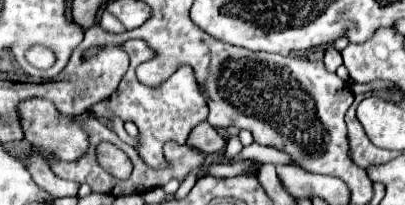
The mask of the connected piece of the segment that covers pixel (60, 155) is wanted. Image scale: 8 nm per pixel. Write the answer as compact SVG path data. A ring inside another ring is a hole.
M27 98L17 106L19 118L21 118L21 128L25 134L25 140L29 140L31 146L37 146L45 150L53 160L59 162L75 162L85 152L89 150L89 140L85 132L85 122L77 120L77 116L67 116L53 108L51 100L41 100L41 98Z

